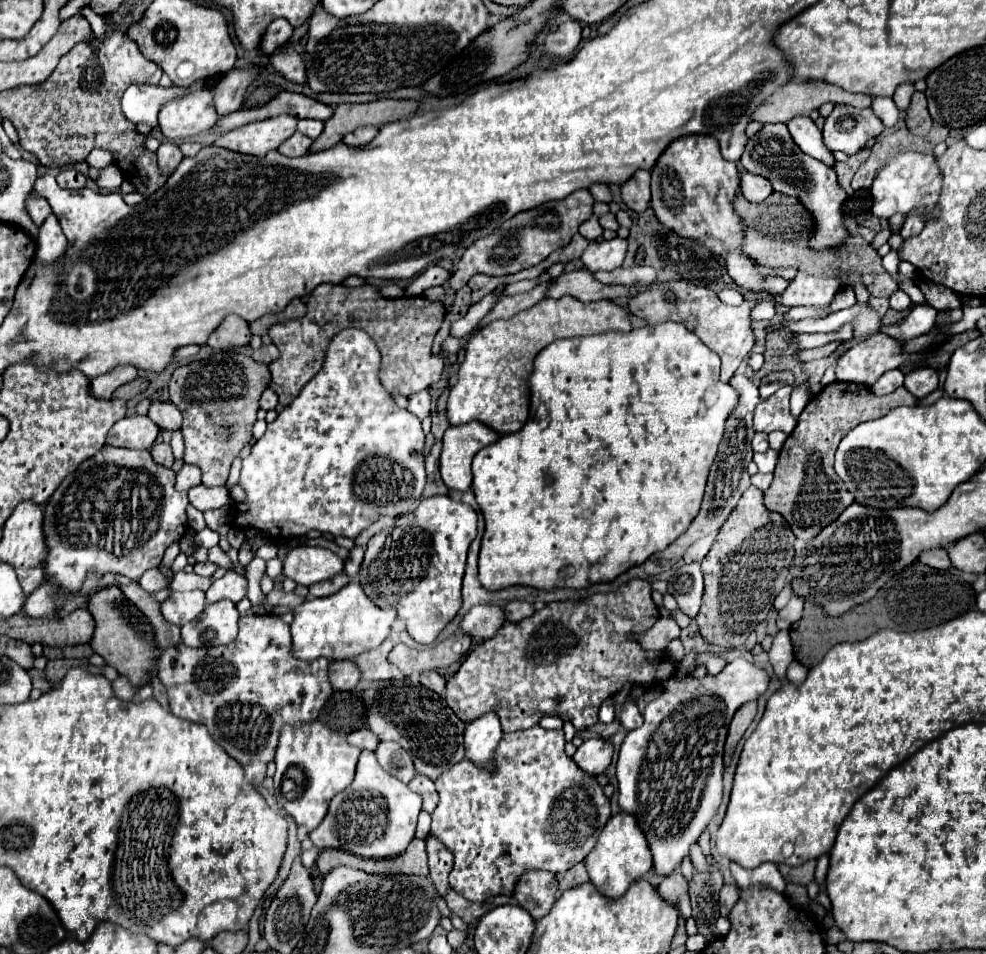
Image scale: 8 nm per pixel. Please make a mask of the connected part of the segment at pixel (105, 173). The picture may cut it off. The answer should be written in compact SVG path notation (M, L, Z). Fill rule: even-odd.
M110 165L110 167L106 167L106 169L102 169L102 177L98 177L98 187L102 187L102 189L110 189L110 191L116 191L116 189L120 189L120 185L118 185L118 173L120 173L120 169L116 167L116 165Z

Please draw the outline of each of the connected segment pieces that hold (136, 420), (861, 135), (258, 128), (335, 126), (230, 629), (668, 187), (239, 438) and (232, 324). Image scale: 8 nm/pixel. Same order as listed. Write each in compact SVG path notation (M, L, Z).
M132 415L116 421L108 431L108 445L128 449L150 449L160 429L146 415Z
M834 105L834 111L824 123L824 143L834 151L854 155L864 147L864 143L882 133L882 121L872 113L872 109L858 109L850 105Z
M278 115L272 119L254 121L234 131L222 133L214 141L214 145L244 155L264 157L268 151L278 149L278 145L286 141L294 131L296 131L296 119L290 115Z
M378 99L372 103L342 103L336 105L334 115L326 121L324 131L314 139L310 153L320 153L344 139L350 131L358 127L382 127L392 121L406 119L408 115L414 115L416 111L414 101L398 101L398 99Z
M216 601L190 623L182 625L182 643L188 647L228 645L238 635L238 609L232 601Z
M684 135L674 139L658 157L652 167L652 209L656 217L682 237L702 241L712 253L722 255L728 265L730 277L744 289L768 291L770 295L782 293L790 281L784 277L760 275L750 257L740 251L742 223L732 211L732 199L738 193L740 177L736 163L724 161L720 145L712 135Z
M218 351L208 359L182 365L174 371L168 389L170 401L184 415L184 463L200 467L204 485L214 487L226 483L230 463L238 457L240 449L252 441L258 399L268 383L268 365L234 351Z
M228 315L218 329L208 337L208 345L214 349L224 349L228 345L246 345L250 343L248 323L238 315Z

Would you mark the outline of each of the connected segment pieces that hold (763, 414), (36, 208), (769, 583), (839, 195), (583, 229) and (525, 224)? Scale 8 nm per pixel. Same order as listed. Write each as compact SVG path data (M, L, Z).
M780 387L774 395L770 395L768 399L760 401L756 411L754 411L754 429L762 431L762 433L772 433L772 431L784 431L786 435L790 435L796 427L796 417L790 413L790 399L792 387Z
M34 191L26 197L26 211L30 215L30 219L36 223L36 225L42 225L44 219L52 213L48 201L44 197L38 197Z
M750 485L744 495L740 497L738 505L728 515L726 523L722 525L712 549L702 561L702 573L704 573L704 601L696 615L696 623L700 627L700 635L710 645L722 645L722 647L740 647L748 633L754 631L754 627L766 619L766 615L772 609L774 597L780 593L780 589L786 583L788 569L794 557L794 533L786 519L780 513L774 513L766 509L764 505L764 493Z
M766 123L746 145L746 151L740 159L740 165L756 175L766 177L774 191L796 195L810 213L814 213L816 219L816 233L810 245L818 251L836 247L844 243L848 231L844 227L844 215L842 215L842 203L846 199L844 189L836 181L836 173L832 167L824 165L822 161L816 161L814 157L800 151L800 147L792 141L788 127L784 123Z
M592 215L588 221L584 221L584 223L580 225L580 235L584 235L584 237L590 239L590 241L600 239L600 237L602 237L602 231L604 231L604 229L600 227L596 215Z
M578 189L572 195L568 195L566 199L548 201L530 211L522 211L522 213L514 215L512 219L504 221L504 225L500 225L498 231L494 231L486 237L480 237L464 251L464 255L458 261L456 271L450 277L450 287L454 291L462 289L470 281L470 277L476 273L504 277L504 275L512 275L522 269L528 269L532 265L538 265L552 251L568 245L570 237L578 231L578 225L592 215L592 203L594 203L594 199L592 199L590 191Z

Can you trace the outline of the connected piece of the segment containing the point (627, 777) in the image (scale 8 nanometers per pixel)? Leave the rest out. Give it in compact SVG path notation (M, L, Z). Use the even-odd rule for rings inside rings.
M734 659L718 675L702 679L672 677L664 691L648 703L644 725L632 729L618 757L618 805L636 817L654 859L658 875L676 871L690 845L704 833L722 801L724 741L732 715L746 701L758 699L770 685L770 675L746 659Z

